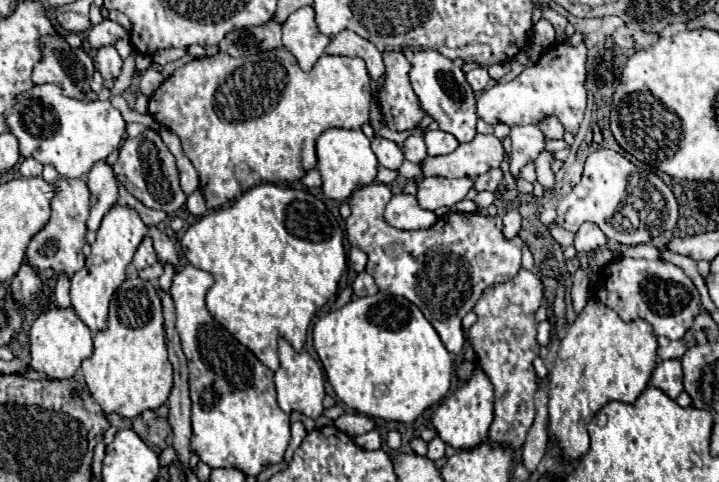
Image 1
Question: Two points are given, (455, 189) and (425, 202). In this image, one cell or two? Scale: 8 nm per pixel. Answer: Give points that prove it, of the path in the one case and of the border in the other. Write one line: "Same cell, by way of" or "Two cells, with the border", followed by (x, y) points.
Same cell, by way of (439, 190)

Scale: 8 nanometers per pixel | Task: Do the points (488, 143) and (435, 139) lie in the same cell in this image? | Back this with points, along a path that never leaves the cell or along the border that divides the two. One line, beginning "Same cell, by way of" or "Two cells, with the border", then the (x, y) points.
Two cells, with the border (429, 155), (444, 156), (444, 154), (450, 154), (450, 152), (454, 152), (454, 150), (456, 150), (456, 148), (459, 146), (459, 143)

